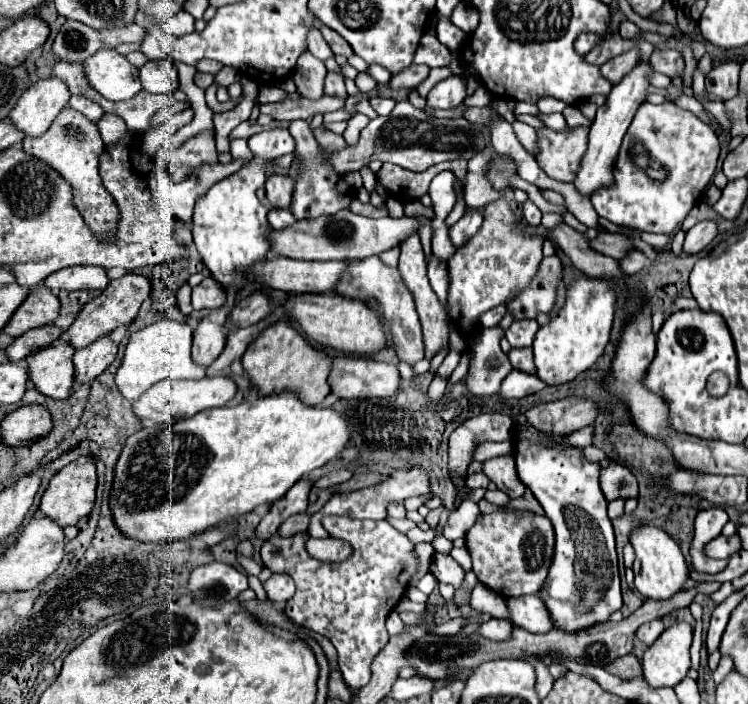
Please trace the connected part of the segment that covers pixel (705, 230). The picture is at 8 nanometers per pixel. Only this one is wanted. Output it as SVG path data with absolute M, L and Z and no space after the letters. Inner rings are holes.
M702 221L702 223L698 223L694 229L686 231L684 253L688 253L688 255L700 253L716 237L716 233L718 233L718 229L716 229L714 221Z

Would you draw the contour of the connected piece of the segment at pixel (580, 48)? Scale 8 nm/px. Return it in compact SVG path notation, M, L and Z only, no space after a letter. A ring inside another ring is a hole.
M586 33L586 35L580 35L580 39L576 39L576 51L580 53L580 55L586 55L594 45L598 45L600 41L602 41L602 37L604 35L590 35L590 33Z

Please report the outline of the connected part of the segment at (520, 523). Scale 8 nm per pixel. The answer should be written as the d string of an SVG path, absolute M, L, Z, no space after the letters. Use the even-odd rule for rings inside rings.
M516 513L478 515L474 527L466 533L466 547L480 583L500 597L522 597L538 593L544 585L554 555L554 527L550 519L536 513L526 513L524 517Z

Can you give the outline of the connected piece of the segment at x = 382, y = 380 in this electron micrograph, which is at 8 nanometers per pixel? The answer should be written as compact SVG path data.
M334 357L328 383L340 399L392 397L400 389L400 375L394 365L374 359Z

